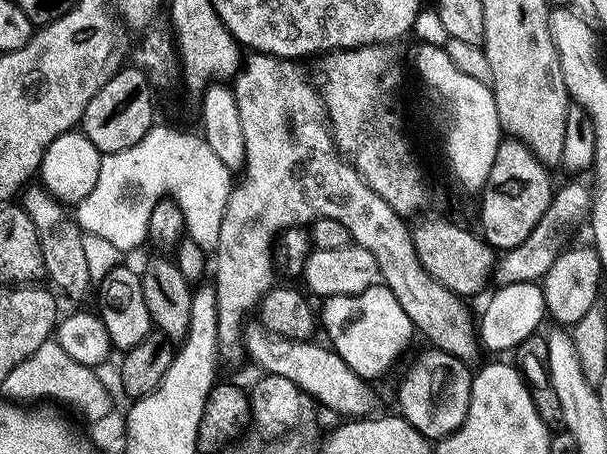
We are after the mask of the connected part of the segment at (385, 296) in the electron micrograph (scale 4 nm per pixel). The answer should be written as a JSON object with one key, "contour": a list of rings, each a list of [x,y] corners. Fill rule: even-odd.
{"contour":[[[384,283],[373,285],[367,291],[355,295],[335,295],[324,298],[322,309],[319,309],[319,325],[325,328],[329,336],[328,344],[355,371],[355,375],[364,377],[366,381],[376,382],[376,377],[381,377],[401,357],[401,352],[409,345],[409,340],[415,337],[415,330],[411,319],[407,319],[407,311],[399,307],[399,299]]]}

